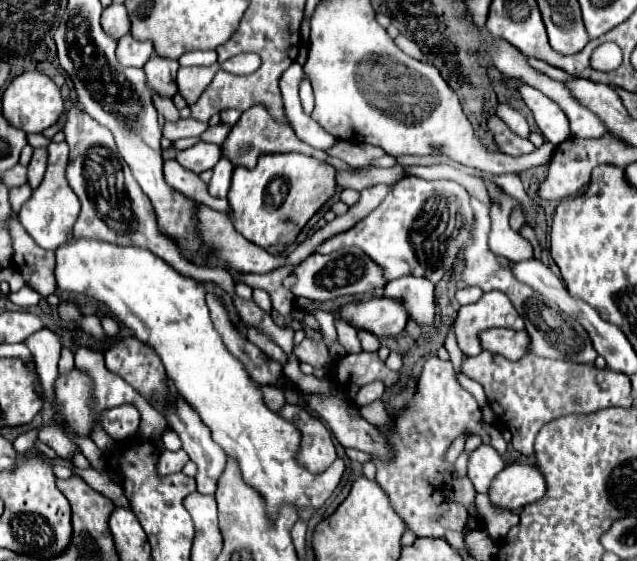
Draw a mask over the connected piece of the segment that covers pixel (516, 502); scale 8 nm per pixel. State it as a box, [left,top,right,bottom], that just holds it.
[488,463,546,511]

